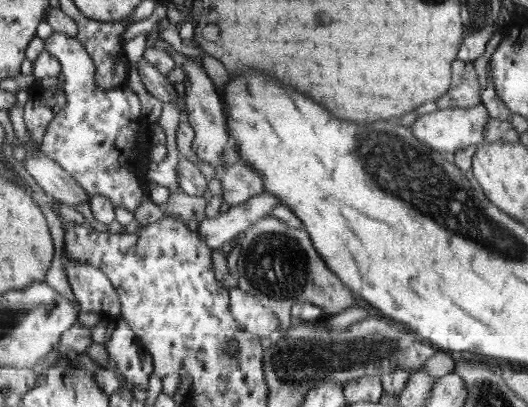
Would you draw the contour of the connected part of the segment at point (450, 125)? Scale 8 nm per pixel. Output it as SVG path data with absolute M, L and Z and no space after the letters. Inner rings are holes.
M478 104L472 108L449 107L446 109L437 108L431 113L426 113L415 120L411 127L416 138L431 146L441 153L453 153L470 145L482 145L482 128L486 122L487 112L484 105Z

